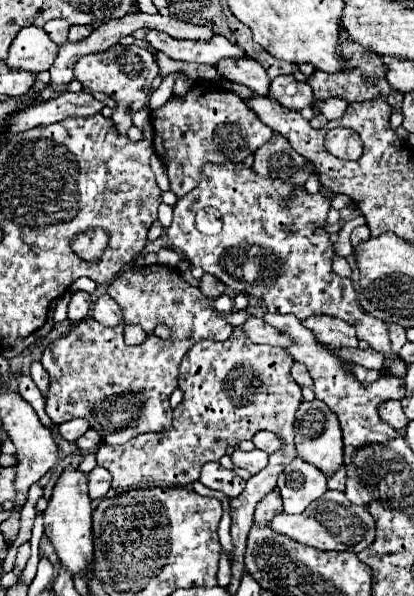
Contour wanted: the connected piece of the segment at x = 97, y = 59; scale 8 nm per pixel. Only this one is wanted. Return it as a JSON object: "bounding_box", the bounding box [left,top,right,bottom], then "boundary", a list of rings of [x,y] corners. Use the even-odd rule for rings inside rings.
{"bounding_box":[74,44,158,134],"boundary":[[[116,44],[106,52],[88,54],[86,58],[78,60],[74,66],[74,78],[84,86],[88,92],[102,92],[116,102],[112,112],[112,122],[118,126],[118,134],[128,134],[132,126],[132,114],[142,110],[148,96],[150,96],[150,82],[158,74],[158,64],[152,52],[138,48],[138,46],[122,46]]]}

